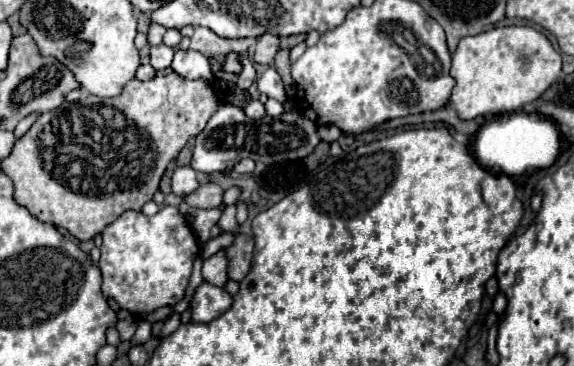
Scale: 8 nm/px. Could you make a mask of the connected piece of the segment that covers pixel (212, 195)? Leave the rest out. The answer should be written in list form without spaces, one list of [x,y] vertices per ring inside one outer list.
[[[206,183],[206,185],[200,185],[194,193],[186,195],[184,201],[194,209],[212,209],[222,203],[222,195],[224,195],[224,189],[220,185]]]

